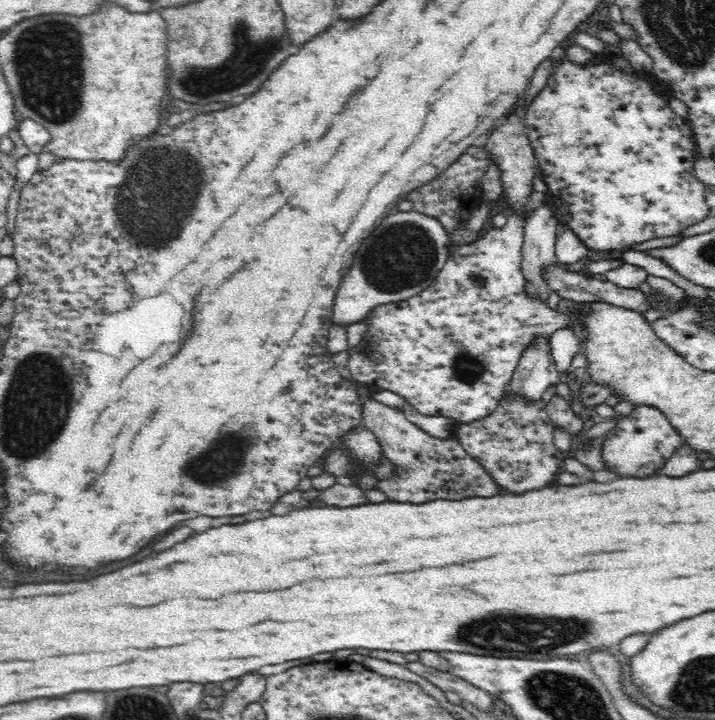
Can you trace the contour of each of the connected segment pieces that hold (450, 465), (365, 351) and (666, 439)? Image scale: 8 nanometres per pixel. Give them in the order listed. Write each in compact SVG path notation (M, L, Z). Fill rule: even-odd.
M368 398L363 401L362 406L363 428L370 430L380 441L383 454L391 460L393 468L398 470L391 478L381 479L378 482L378 489L386 494L388 500L393 502L410 502L410 504L424 504L430 500L462 500L472 496L498 496L501 487L491 477L491 474L479 463L476 462L455 439L434 438L420 427L412 424L400 411L390 408Z
M512 212L504 226L490 228L484 238L474 242L474 254L446 260L426 290L408 300L374 308L364 320L367 332L359 345L350 349L347 370L353 380L402 396L424 416L444 416L458 424L494 413L525 350L556 330L568 328L571 320L569 314L544 304L528 290L521 263L525 221L522 212Z
M637 406L629 415L618 421L618 425L603 438L602 454L599 462L604 462L606 470L622 476L638 476L654 474L656 468L662 470L666 460L675 450L682 446L680 437L672 429L662 412L651 406Z

